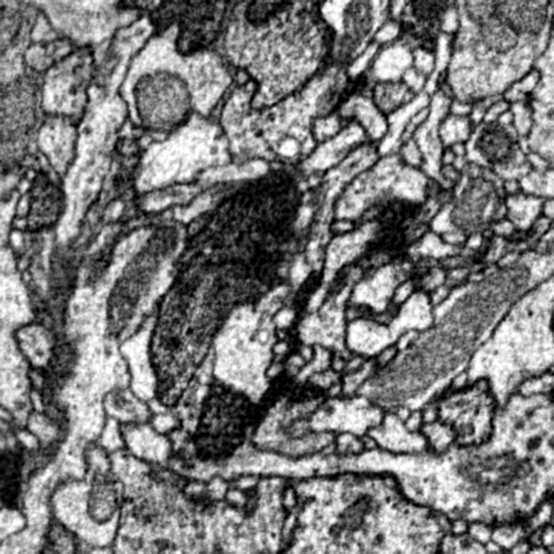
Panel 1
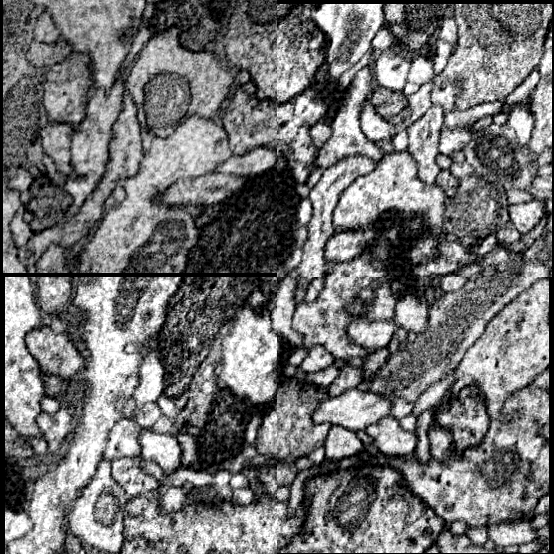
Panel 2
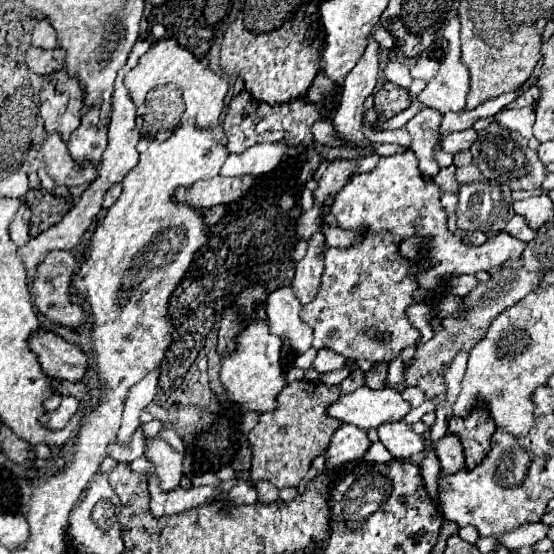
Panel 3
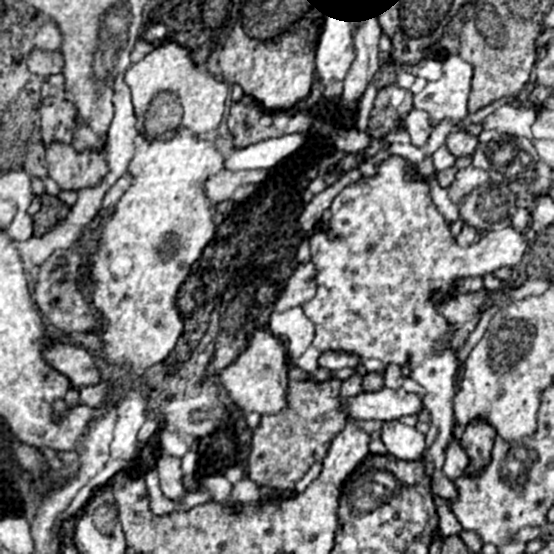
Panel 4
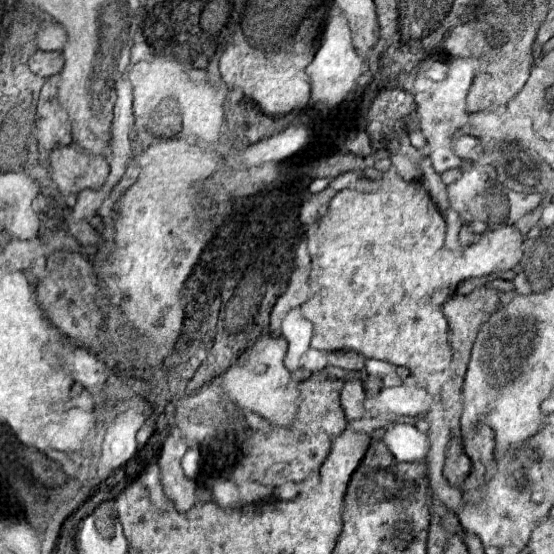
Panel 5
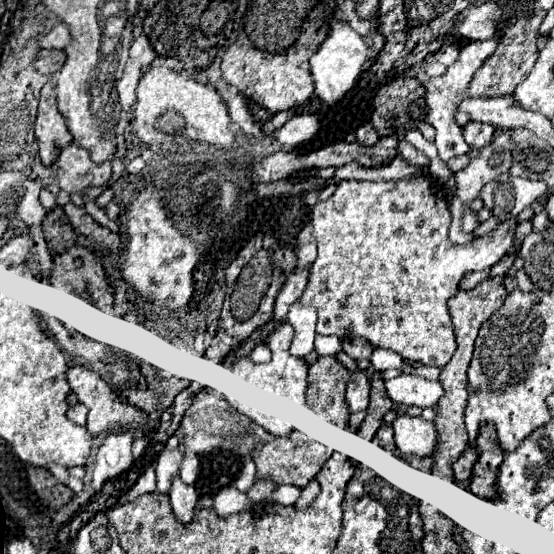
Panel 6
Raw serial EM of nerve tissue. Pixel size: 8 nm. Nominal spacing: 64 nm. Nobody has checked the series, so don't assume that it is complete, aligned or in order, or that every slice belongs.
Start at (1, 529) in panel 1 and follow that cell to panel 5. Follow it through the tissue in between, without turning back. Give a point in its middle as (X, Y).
(22, 540)

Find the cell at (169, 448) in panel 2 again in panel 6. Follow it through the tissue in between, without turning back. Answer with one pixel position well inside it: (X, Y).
(184, 498)

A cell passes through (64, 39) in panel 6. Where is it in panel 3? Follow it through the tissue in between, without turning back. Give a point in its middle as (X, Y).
(45, 37)

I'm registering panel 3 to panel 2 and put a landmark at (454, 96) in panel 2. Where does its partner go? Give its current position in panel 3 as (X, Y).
(456, 92)

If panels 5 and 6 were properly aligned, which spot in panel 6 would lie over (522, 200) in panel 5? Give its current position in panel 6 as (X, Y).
(528, 188)

